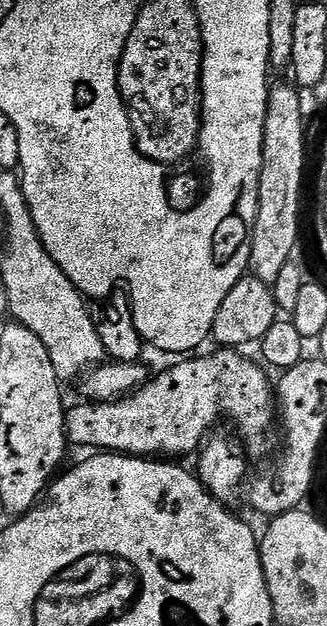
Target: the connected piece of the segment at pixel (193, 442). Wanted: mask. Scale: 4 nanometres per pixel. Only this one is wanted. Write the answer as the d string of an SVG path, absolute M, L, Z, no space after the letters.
M217 349L214 350L214 355L201 355L198 354L196 357L185 357L180 361L174 362L177 363L174 367L169 367L166 371L161 371L152 376L149 382L145 383L141 387L137 388L137 390L130 393L130 395L124 395L121 399L114 399L111 403L95 403L92 401L81 401L81 404L78 407L70 406L65 413L65 434L67 436L68 442L70 444L73 443L77 447L93 447L89 449L100 449L105 453L124 453L127 455L131 455L134 457L177 457L173 455L189 455L198 450L206 442L209 430L212 429L213 426L217 423L217 418L221 415L221 406L225 403L225 415L230 419L231 422L237 426L237 431L241 434L240 442L243 444L245 442L244 450L248 452L250 456L253 455L265 455L269 450L273 447L273 423L278 422L279 419L279 411L275 406L275 387L271 382L269 383L269 379L265 376L266 368L262 366L260 362L252 363L249 359L244 359L242 352L237 349Z

